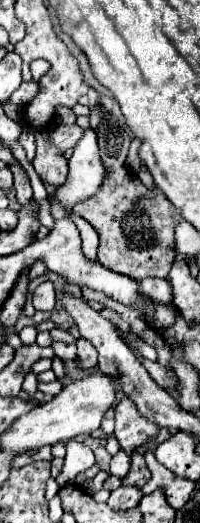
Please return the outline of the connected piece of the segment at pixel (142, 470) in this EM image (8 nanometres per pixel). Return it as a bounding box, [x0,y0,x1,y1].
[124,451,150,487]

